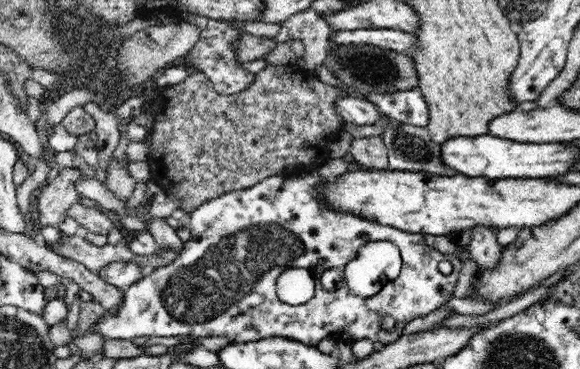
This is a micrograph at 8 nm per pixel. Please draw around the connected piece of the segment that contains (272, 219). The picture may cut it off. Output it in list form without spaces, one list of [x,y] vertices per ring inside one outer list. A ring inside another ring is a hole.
[[[302,171],[299,174],[284,176],[270,176],[268,179],[262,180],[261,183],[254,184],[250,188],[244,188],[241,191],[232,191],[226,193],[225,195],[218,196],[212,200],[208,200],[200,207],[193,210],[189,216],[186,217],[186,221],[191,230],[191,239],[184,243],[184,248],[182,252],[170,263],[163,267],[158,267],[157,269],[149,269],[142,280],[138,280],[137,283],[132,284],[130,287],[123,289],[122,294],[122,304],[118,306],[118,310],[114,312],[106,312],[105,316],[102,316],[98,322],[96,322],[94,333],[100,333],[105,339],[122,339],[129,340],[137,337],[193,337],[193,338],[208,338],[208,337],[226,337],[229,344],[235,343],[246,343],[246,342],[257,342],[258,340],[263,340],[264,338],[271,337],[283,337],[292,338],[297,342],[302,342],[302,344],[307,346],[316,346],[320,340],[324,338],[332,338],[332,341],[336,343],[343,342],[354,342],[354,340],[366,340],[370,343],[381,342],[383,345],[393,344],[398,338],[403,336],[404,328],[418,316],[428,316],[430,312],[436,311],[437,308],[440,309],[444,306],[448,300],[454,298],[454,288],[458,282],[458,276],[463,265],[463,262],[458,259],[456,253],[443,253],[438,251],[438,249],[430,247],[426,244],[425,236],[422,234],[414,234],[409,232],[404,232],[402,229],[391,227],[390,225],[383,225],[375,220],[366,219],[362,216],[354,215],[350,212],[334,211],[326,205],[326,199],[320,195],[318,191],[318,186],[322,186],[323,177],[318,175],[317,172],[310,173],[309,171]],[[377,240],[388,240],[400,249],[402,253],[402,268],[400,274],[394,278],[394,280],[389,280],[383,286],[382,290],[370,298],[362,298],[361,296],[356,296],[352,294],[347,288],[347,284],[344,283],[342,288],[338,290],[324,290],[322,283],[320,283],[320,276],[324,270],[330,270],[330,268],[337,268],[338,270],[344,270],[346,263],[354,260],[357,252],[361,246],[364,246],[367,242],[374,242]],[[442,260],[448,260],[453,265],[453,270],[450,274],[446,275],[440,271],[438,264]],[[290,268],[305,268],[310,271],[312,278],[315,280],[316,294],[306,302],[306,304],[299,304],[292,306],[291,304],[286,304],[279,299],[276,290],[276,284],[278,277],[284,270]],[[384,316],[392,316],[395,320],[394,328],[392,330],[384,330],[380,324],[382,324],[382,318]]]

